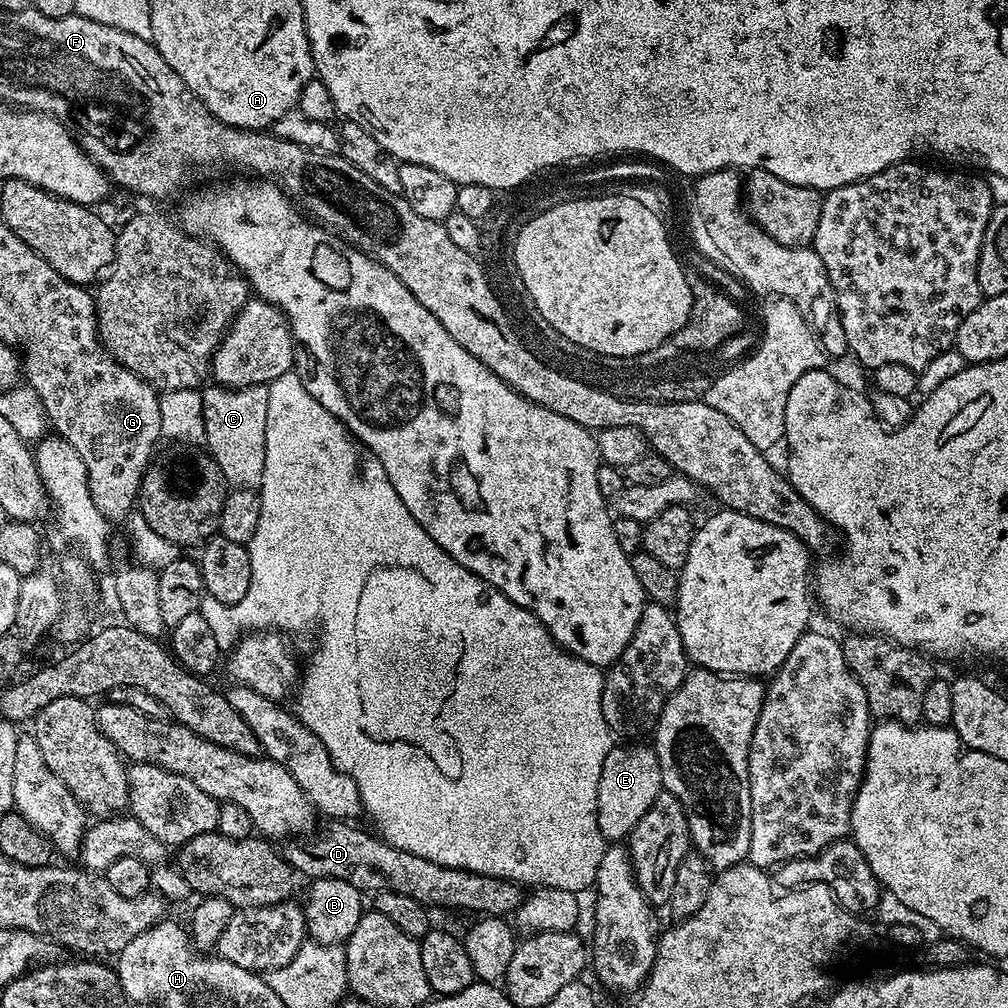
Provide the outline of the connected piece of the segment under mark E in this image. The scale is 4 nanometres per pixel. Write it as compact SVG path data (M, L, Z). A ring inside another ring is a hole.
M613 745L603 762L596 803L598 828L604 840L620 842L627 839L660 791L663 791L661 764L653 747Z

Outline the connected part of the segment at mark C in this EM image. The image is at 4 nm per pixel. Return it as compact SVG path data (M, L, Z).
M212 384L201 393L205 422L205 445L219 464L231 489L257 489L265 469L266 412L269 410L267 385L228 389Z

